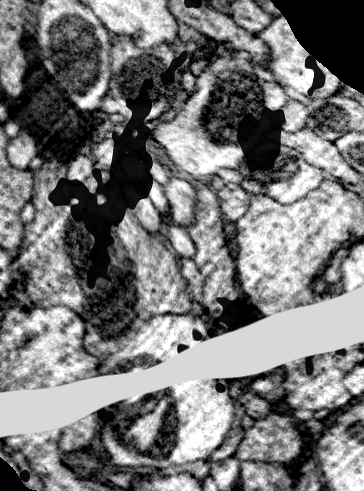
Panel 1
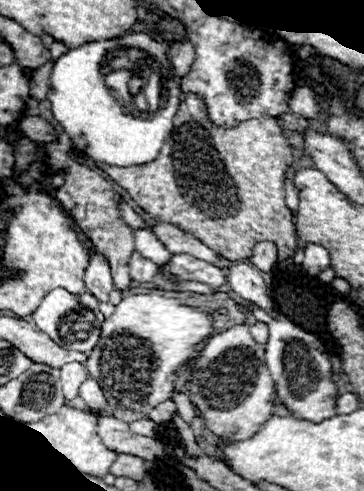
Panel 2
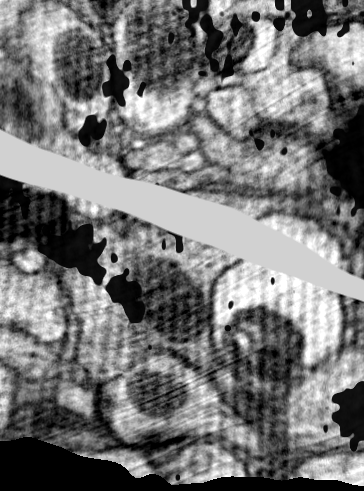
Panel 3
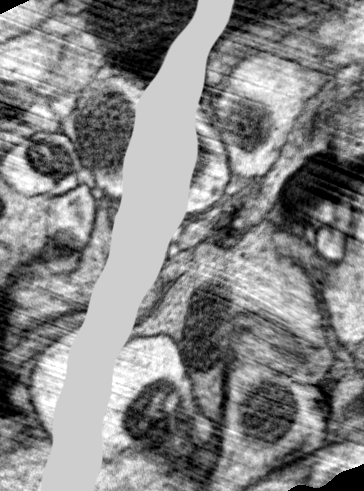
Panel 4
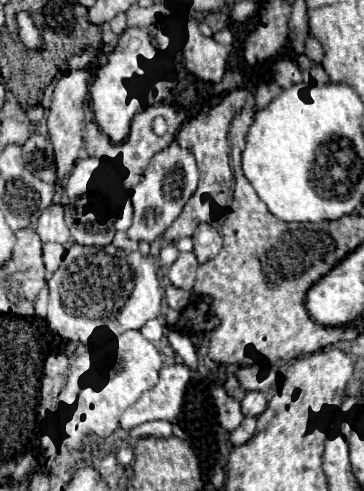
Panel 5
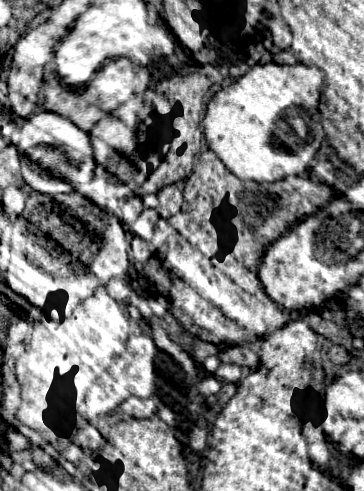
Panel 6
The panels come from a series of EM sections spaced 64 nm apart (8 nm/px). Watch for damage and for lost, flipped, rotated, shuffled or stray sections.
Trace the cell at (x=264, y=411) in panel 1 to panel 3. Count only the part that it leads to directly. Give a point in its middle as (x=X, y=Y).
(x=155, y=294)

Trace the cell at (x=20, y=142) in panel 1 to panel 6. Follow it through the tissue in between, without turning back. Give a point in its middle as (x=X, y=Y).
(x=229, y=373)

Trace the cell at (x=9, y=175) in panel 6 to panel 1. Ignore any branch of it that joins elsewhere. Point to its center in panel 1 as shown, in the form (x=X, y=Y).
(x=291, y=118)

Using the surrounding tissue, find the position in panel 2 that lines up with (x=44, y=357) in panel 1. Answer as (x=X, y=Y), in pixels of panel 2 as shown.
(x=224, y=74)

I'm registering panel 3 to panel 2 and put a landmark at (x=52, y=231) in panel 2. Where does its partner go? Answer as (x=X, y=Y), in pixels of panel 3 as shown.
(x=293, y=113)

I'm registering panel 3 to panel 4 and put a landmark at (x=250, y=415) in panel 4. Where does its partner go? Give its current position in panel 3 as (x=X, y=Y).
(x=176, y=386)

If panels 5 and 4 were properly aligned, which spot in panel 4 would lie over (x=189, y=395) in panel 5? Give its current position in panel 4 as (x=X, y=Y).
(x=293, y=182)

